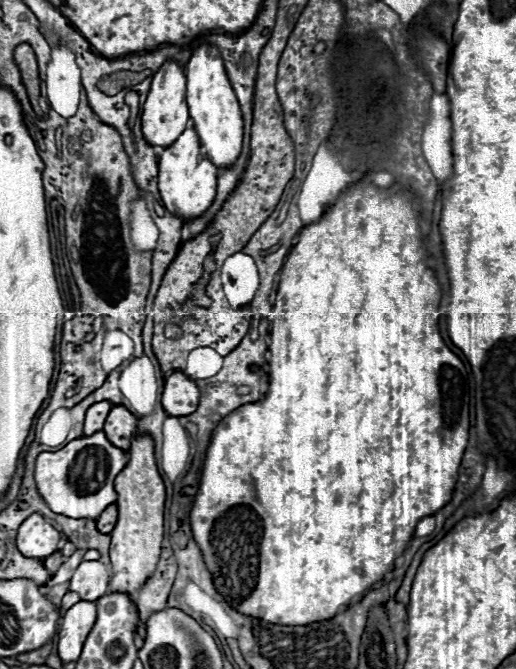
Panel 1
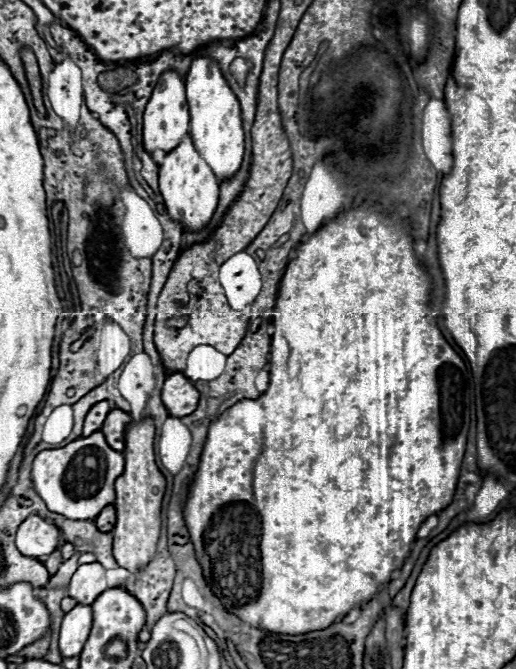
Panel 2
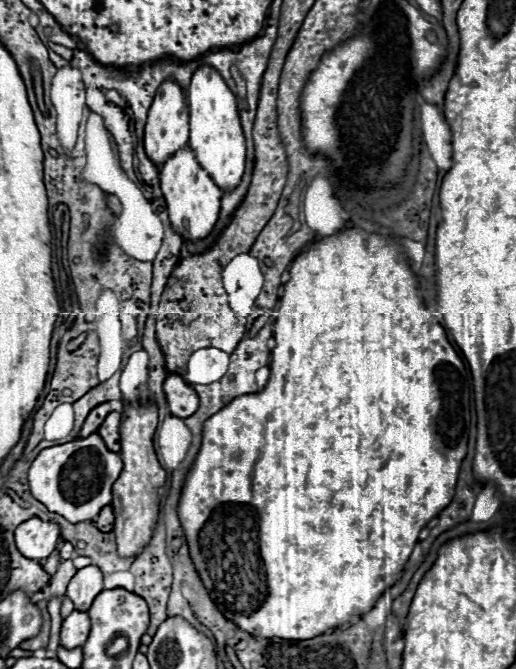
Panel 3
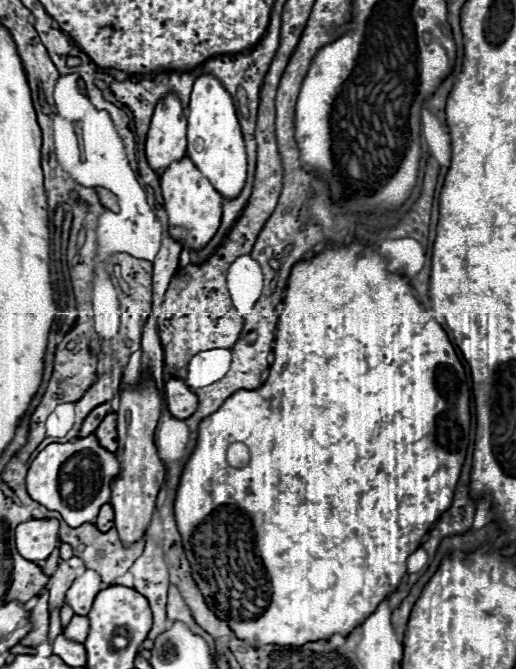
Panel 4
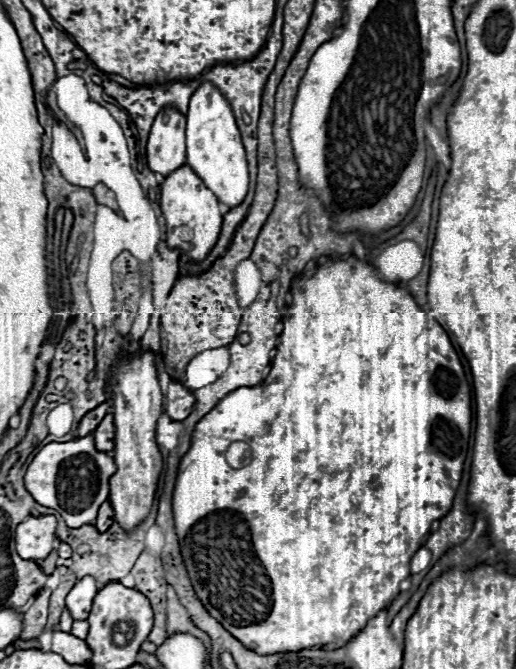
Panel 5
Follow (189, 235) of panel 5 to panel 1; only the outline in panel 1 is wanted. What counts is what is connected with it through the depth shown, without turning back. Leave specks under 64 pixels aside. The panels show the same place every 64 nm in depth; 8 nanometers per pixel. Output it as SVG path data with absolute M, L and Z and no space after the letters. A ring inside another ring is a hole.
M188 126L164 152L158 160L158 188L164 206L180 218L196 218L208 210L216 196L216 176L218 168L208 160L206 150L200 146L196 130Z

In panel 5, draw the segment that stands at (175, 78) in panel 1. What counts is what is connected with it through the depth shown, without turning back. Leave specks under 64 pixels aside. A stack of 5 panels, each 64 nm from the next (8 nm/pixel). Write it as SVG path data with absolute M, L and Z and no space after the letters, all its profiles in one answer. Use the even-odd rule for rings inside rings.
M166 106L154 118L146 156L152 172L168 176L174 168L180 168L186 162L186 116L176 108Z

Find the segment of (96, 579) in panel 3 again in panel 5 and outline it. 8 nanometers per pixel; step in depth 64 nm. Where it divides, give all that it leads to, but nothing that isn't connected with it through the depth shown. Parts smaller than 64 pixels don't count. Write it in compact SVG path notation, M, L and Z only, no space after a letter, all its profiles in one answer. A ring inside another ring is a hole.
M84 576L74 584L74 588L66 596L66 608L70 610L74 620L88 618L96 592L98 592L98 584L92 576Z

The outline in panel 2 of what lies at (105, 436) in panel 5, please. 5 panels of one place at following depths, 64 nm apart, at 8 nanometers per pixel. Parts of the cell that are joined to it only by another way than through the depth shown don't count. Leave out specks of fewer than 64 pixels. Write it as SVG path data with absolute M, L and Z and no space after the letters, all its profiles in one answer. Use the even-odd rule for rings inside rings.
M120 408L110 410L110 414L108 414L106 420L104 420L102 432L104 432L104 436L106 436L106 442L108 442L114 450L118 450L118 452L122 452L124 446L126 446L126 444L124 444L124 432L126 432L126 428L128 428L130 422L132 422L130 414L124 412L124 410L120 410Z

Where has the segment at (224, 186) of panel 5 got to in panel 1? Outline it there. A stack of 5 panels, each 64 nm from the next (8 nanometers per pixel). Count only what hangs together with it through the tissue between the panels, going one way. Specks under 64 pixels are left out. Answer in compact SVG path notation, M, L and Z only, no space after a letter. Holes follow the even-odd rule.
M202 42L198 48L194 48L186 64L186 78L188 78L186 102L202 146L206 148L210 160L218 168L234 164L242 150L242 112L236 94L230 86L230 80L226 76L224 60L218 48L208 42Z

